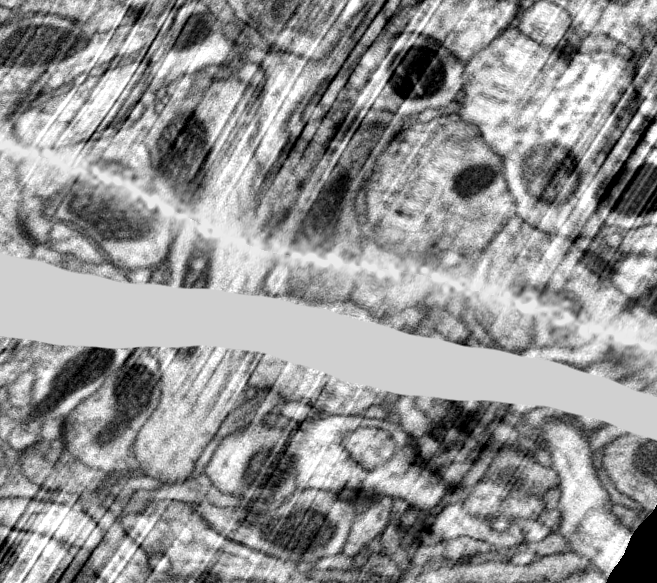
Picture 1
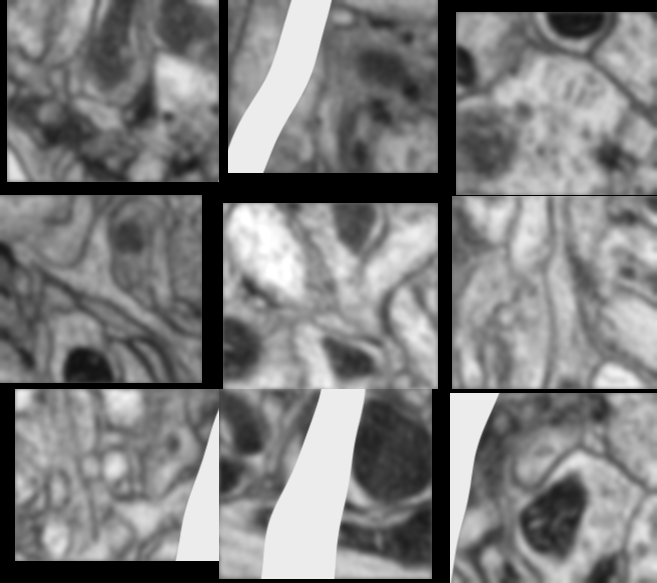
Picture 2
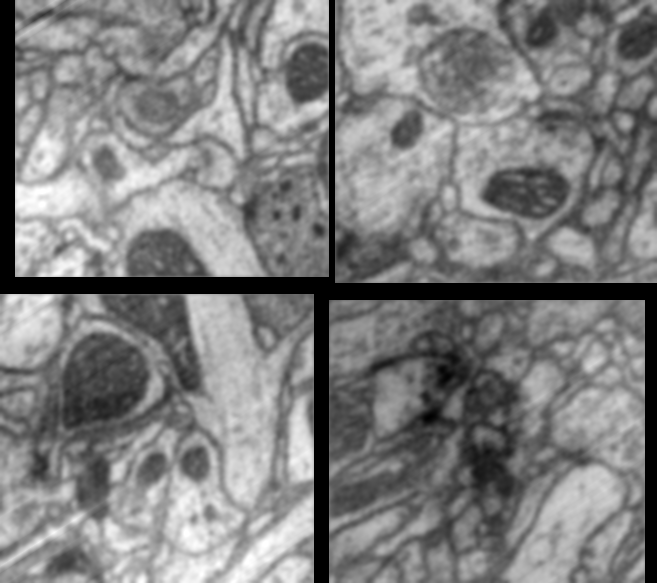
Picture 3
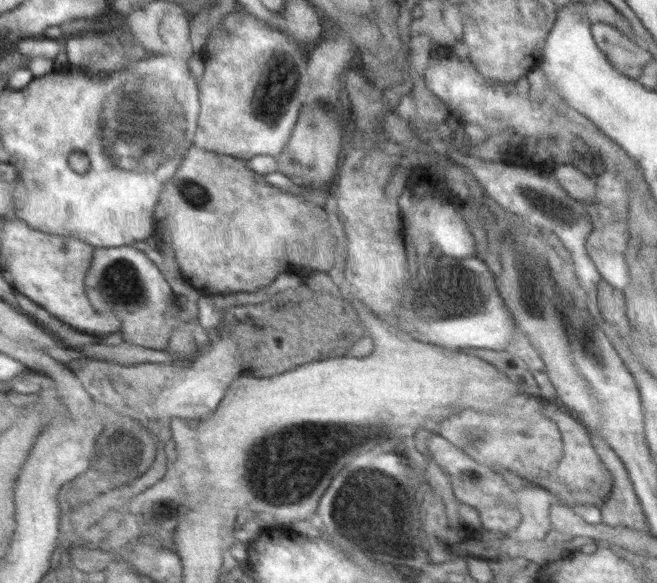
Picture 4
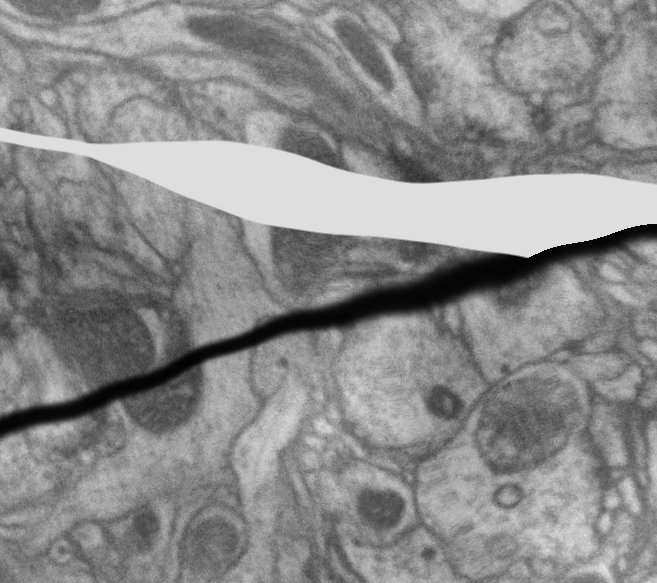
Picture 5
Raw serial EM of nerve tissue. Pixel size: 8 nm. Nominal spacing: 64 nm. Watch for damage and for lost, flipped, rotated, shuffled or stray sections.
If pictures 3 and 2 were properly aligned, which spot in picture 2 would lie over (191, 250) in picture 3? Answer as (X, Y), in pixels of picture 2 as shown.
(227, 384)

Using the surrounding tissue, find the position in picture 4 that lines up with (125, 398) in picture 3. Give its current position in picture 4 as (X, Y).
(398, 495)

